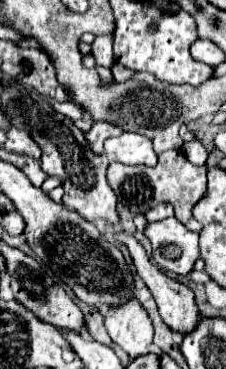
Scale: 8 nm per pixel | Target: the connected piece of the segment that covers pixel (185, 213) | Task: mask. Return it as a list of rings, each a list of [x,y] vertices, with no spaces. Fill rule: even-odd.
[[[182,151],[160,153],[158,163],[154,167],[146,167],[146,165],[130,167],[122,163],[110,163],[106,177],[118,201],[122,201],[132,215],[146,213],[150,207],[156,207],[158,203],[170,203],[180,223],[184,223],[190,231],[196,231],[196,233],[202,229],[202,225],[192,217],[192,207],[198,203],[198,199],[206,191],[206,167],[194,169]]]

